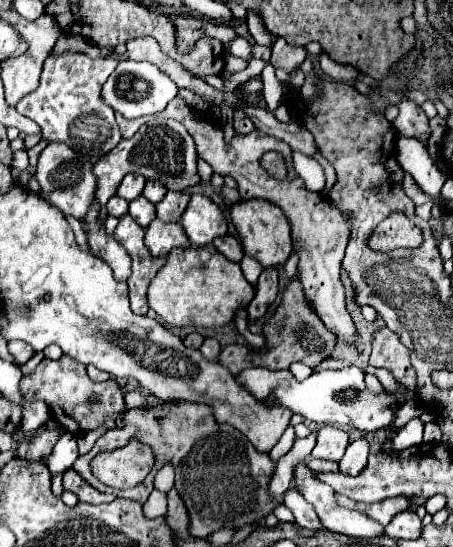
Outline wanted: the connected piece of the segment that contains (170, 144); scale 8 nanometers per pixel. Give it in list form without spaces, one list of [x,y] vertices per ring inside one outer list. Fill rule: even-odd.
[[[176,120],[146,122],[130,140],[120,140],[120,144],[94,166],[94,174],[98,178],[96,200],[100,204],[100,222],[104,222],[108,216],[106,202],[116,194],[122,178],[130,172],[138,172],[146,180],[158,180],[168,190],[182,192],[200,182],[196,170],[196,144],[192,142],[192,136],[184,130],[184,126]]]

